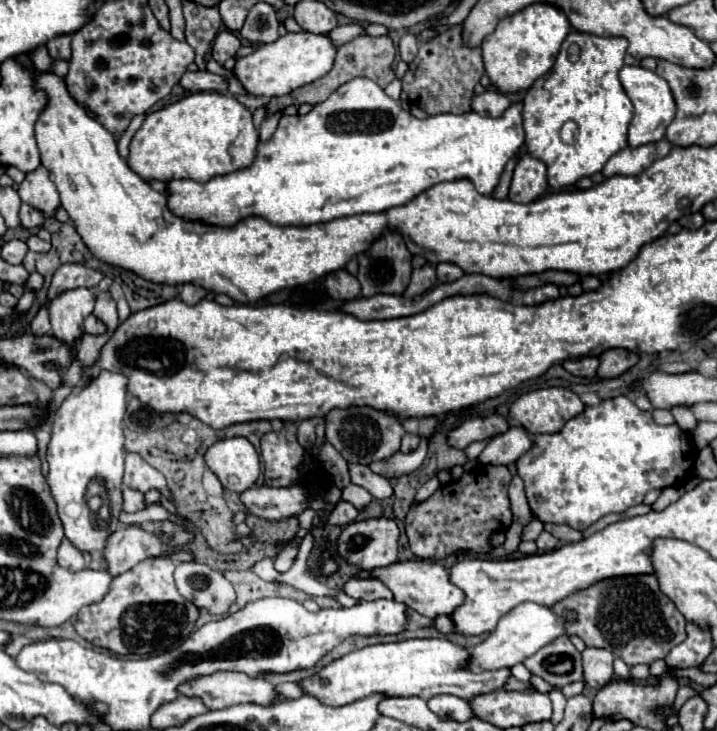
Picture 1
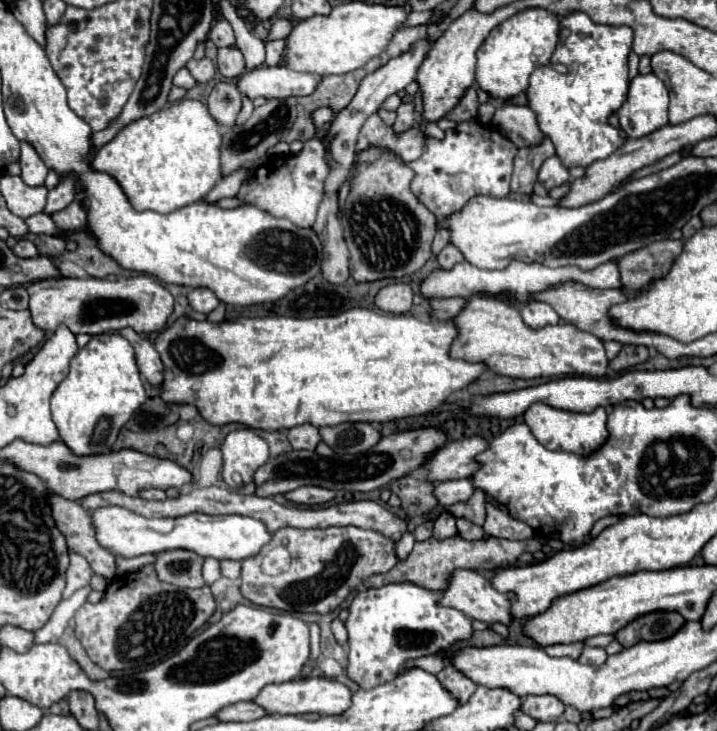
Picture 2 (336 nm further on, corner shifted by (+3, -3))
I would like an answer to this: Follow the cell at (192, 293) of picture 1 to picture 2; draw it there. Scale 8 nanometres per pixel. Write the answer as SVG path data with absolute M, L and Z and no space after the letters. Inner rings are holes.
M193 289L187 295L187 299L189 299L191 309L193 311L199 311L199 313L211 313L219 305L219 299L209 289Z

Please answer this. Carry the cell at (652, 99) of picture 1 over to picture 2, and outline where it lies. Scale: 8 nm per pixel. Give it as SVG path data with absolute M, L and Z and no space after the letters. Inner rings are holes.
M653 73L631 79L627 101L617 111L619 125L629 139L639 139L667 125L669 91Z

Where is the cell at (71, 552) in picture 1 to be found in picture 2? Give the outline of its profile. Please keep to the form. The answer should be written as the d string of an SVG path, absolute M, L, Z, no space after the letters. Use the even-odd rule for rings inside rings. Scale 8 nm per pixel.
M71 553L71 565L67 569L67 587L65 587L63 597L71 597L77 589L87 587L91 575L93 575L93 571L91 571L87 559L79 553Z

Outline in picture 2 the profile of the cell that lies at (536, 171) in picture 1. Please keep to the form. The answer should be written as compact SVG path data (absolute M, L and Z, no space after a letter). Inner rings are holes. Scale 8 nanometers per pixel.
M549 157L549 159L545 159L545 163L541 165L541 169L539 169L539 175L537 175L537 183L541 183L543 187L547 187L547 189L553 189L557 183L561 185L561 183L565 183L565 181L569 181L569 171L561 165L561 161L559 161L559 157Z

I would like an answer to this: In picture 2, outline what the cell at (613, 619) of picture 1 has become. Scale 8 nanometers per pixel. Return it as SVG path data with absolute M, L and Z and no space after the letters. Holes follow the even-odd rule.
M653 611L627 623L615 633L615 641L623 647L633 647L639 641L661 641L675 635L685 625L685 619L677 611Z

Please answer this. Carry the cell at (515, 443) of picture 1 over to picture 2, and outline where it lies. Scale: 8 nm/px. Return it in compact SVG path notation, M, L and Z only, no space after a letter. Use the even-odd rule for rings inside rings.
M467 437L461 441L451 441L441 447L429 461L427 467L431 469L429 481L449 481L449 479L467 479L481 467L477 463L477 455L487 451L489 443L483 437Z

